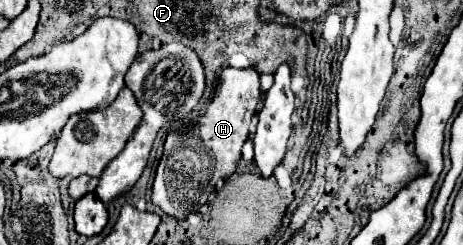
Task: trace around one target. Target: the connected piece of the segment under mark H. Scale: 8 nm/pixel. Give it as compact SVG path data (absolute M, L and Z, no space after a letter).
M226 67L220 73L220 81L212 103L198 119L196 133L200 137L200 143L172 145L172 131L168 133L164 141L164 155L158 163L156 179L152 185L152 203L164 209L168 215L176 217L178 221L198 211L208 201L208 195L216 189L218 179L226 179L236 171L242 145L250 135L250 123L252 115L256 113L258 101L260 101L260 73L254 67L246 69Z

